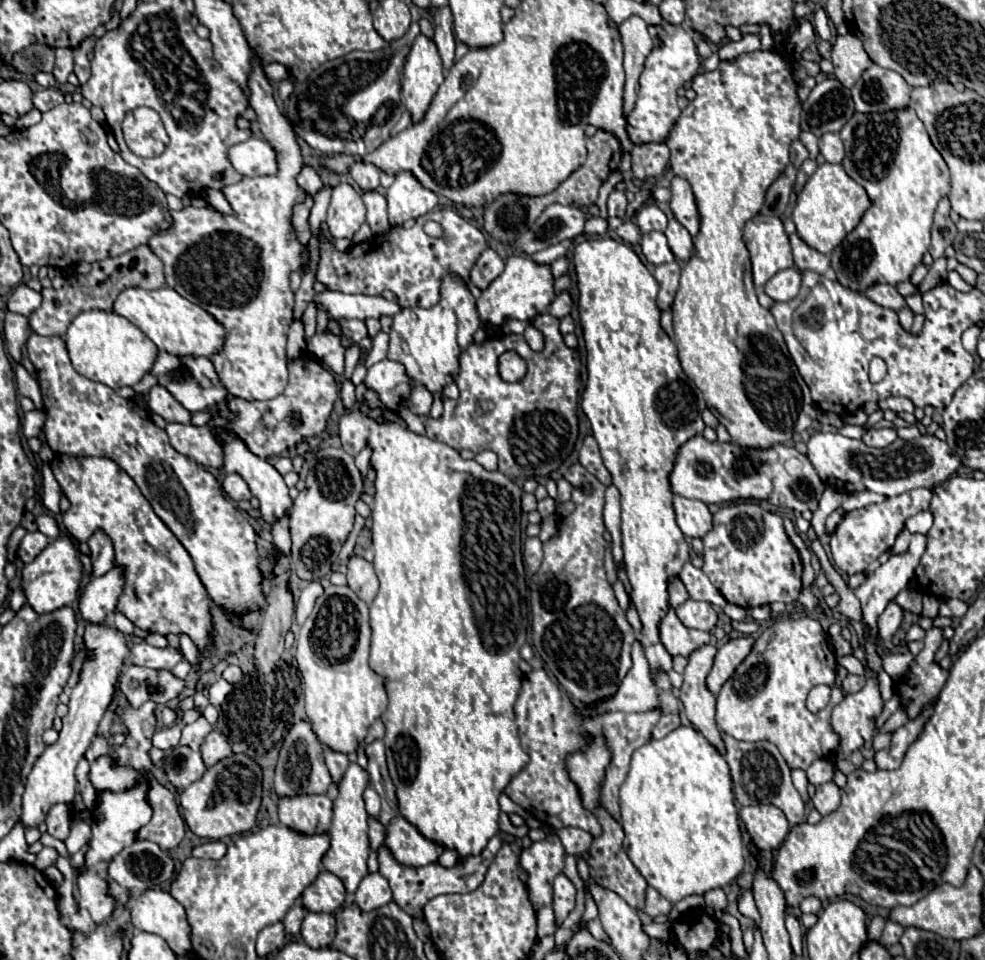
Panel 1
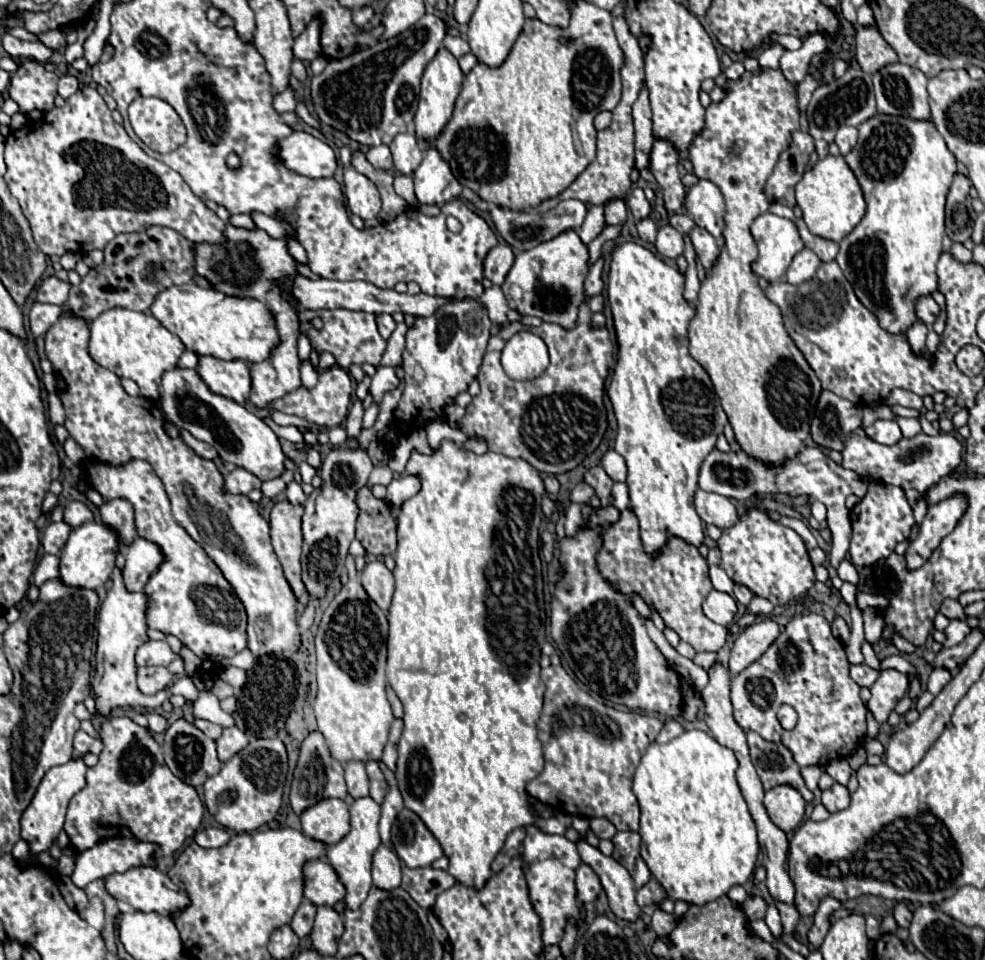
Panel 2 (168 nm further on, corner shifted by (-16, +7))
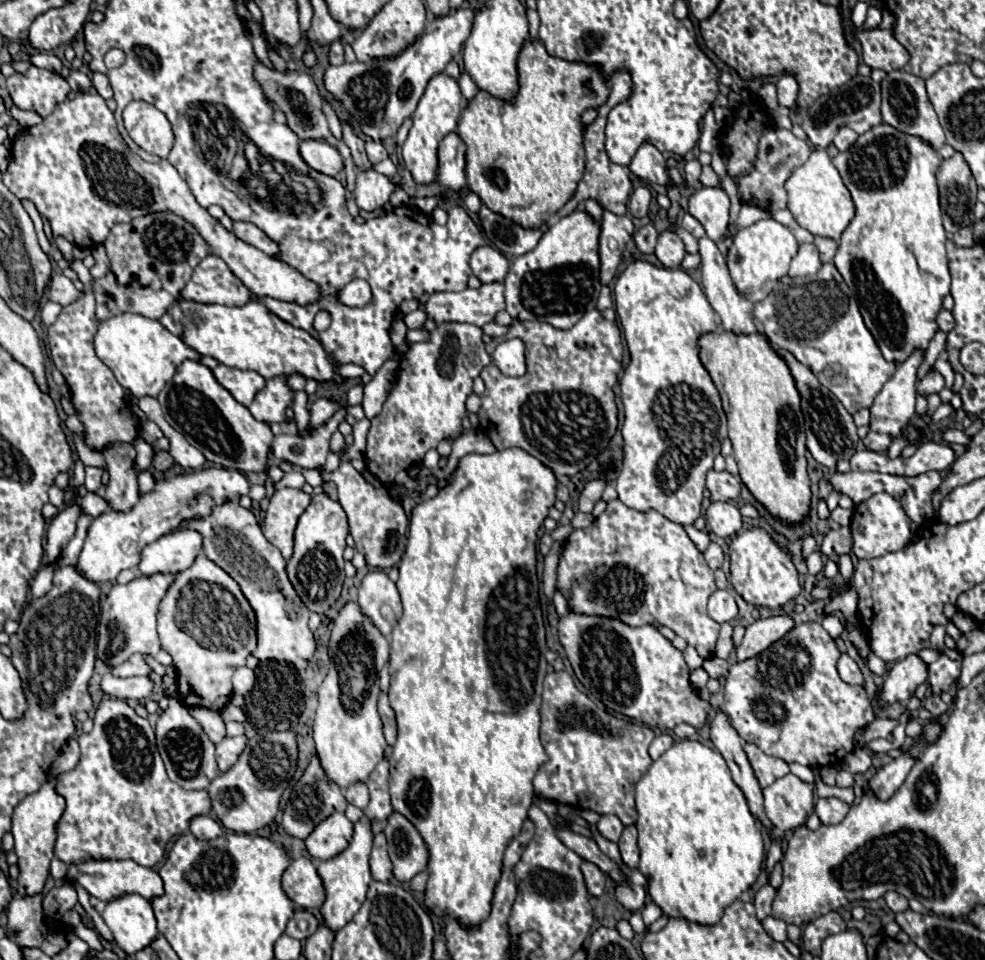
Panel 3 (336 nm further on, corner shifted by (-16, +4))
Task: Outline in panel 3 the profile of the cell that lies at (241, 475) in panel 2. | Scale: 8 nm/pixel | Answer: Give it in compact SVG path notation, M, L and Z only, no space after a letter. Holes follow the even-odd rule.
M210 467L202 471L164 477L156 483L156 489L152 493L140 495L140 501L128 513L108 511L90 523L84 547L76 561L76 569L80 575L94 583L114 581L122 569L138 567L140 551L144 549L144 545L156 541L168 531L178 529L180 521L192 519L196 515L206 517L214 505L238 501L242 495L248 495L248 491L250 483L246 475L236 469Z

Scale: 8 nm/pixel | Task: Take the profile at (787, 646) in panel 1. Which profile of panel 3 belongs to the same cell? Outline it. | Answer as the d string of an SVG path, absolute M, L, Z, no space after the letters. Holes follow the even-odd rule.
M802 623L772 643L764 653L742 663L734 663L726 677L722 705L732 727L744 741L758 745L764 753L780 757L786 763L800 763L812 769L840 765L856 747L854 735L874 721L874 709L864 687L852 687L840 679L836 659L840 659L840 651L824 627L820 623Z

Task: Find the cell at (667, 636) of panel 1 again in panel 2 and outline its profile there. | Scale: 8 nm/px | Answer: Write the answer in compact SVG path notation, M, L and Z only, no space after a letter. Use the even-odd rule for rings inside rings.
M632 508L620 512L618 522L602 528L602 546L596 554L598 570L620 594L640 596L648 606L656 608L664 624L672 628L696 652L718 652L726 644L726 628L708 620L702 612L702 602L712 590L706 558L696 546L672 536L660 550L648 554L640 540L638 520Z

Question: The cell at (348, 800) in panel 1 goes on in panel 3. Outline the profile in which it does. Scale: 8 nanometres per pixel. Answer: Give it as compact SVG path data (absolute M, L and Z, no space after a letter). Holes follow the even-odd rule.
M362 815L360 821L354 823L354 837L352 837L350 845L342 853L338 853L336 857L326 859L326 861L318 861L318 875L322 877L324 889L326 889L326 901L320 911L324 915L324 923L332 931L342 929L358 913L358 909L362 907L362 903L366 899L366 891L372 881L370 867L368 867L372 841L374 841L374 833L372 833L370 819L366 815Z

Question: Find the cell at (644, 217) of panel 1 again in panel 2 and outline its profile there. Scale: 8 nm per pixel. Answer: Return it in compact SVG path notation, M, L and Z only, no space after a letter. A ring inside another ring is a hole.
M676 214L676 216L670 216L670 224L678 230L678 232L682 232L682 234L688 234L696 224L694 224L694 220L692 218L688 218L686 214Z

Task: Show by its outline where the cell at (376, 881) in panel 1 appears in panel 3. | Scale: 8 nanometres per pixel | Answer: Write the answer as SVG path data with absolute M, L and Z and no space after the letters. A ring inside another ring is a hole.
M378 833L374 837L374 847L370 853L370 869L372 869L372 877L376 881L388 883L392 879L392 861L388 859L388 851L386 851L386 839L382 833Z

